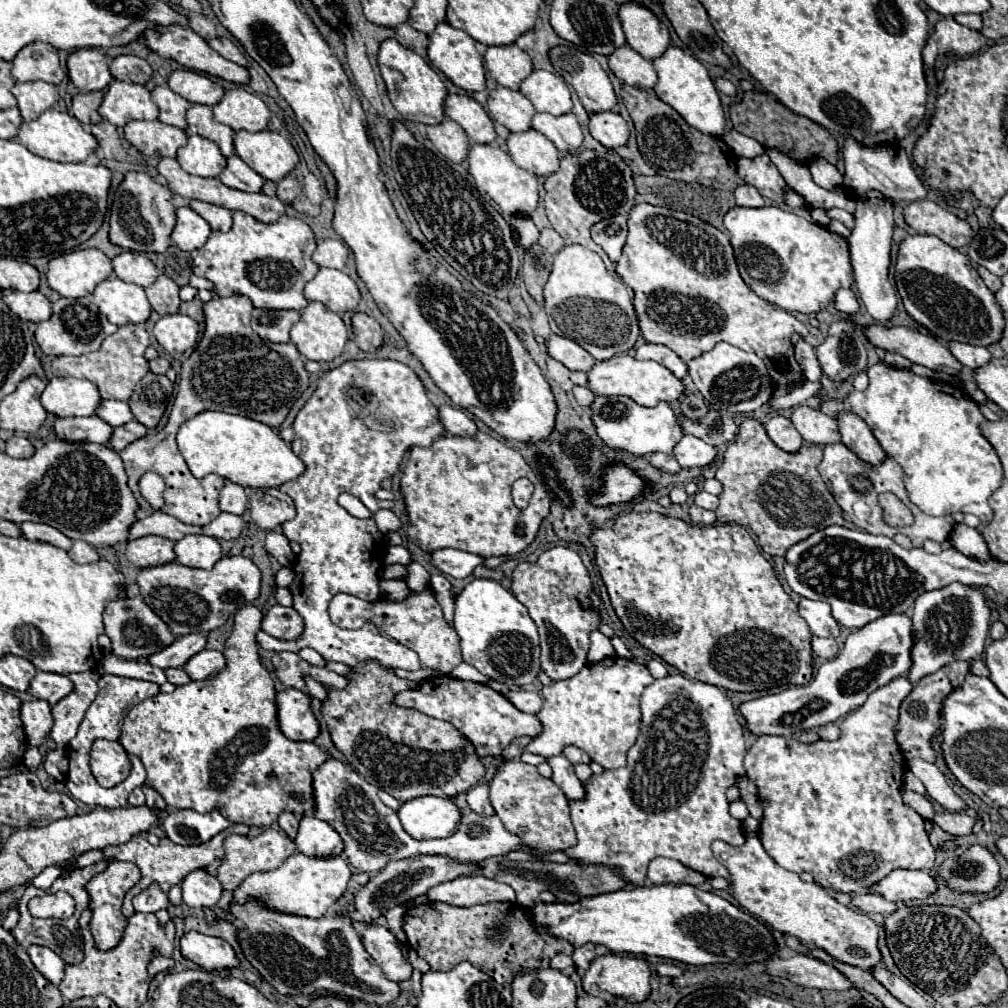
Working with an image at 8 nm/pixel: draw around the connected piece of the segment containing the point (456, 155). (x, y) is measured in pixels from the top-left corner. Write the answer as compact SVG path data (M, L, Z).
M446 118L440 124L426 126L426 134L430 142L450 160L450 162L464 162L468 154L468 136L460 124Z

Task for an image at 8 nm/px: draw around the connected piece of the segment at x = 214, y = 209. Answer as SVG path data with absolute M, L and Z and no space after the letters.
M190 200L190 208L194 208L194 212L198 212L212 226L212 230L228 232L232 228L232 212L228 208L208 204L202 200Z

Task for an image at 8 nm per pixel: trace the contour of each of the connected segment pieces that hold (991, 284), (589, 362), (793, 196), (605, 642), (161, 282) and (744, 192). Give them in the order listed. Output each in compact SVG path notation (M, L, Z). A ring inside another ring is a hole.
M978 266L978 274L980 274L980 278L984 280L984 284L988 286L988 290L992 290L992 292L996 292L1000 286L1002 286L1002 280L998 278L998 276L994 276L992 272L988 272L986 268L982 268L982 266Z
M552 334L548 340L546 340L546 346L548 346L548 354L558 360L560 364L564 364L568 370L582 370L582 372L588 372L592 366L594 366L594 358L592 354L588 354L584 348L580 348L576 342L568 340L568 338L562 338L558 334Z
M784 190L784 202L786 202L790 208L794 208L794 210L798 210L798 208L810 208L810 206L806 204L806 200L804 200L798 192L794 192L794 190Z
M596 630L596 632L592 632L590 640L592 640L592 646L590 646L588 656L586 656L586 660L588 660L590 664L602 662L604 658L608 658L608 656L614 656L614 654L616 654L616 650L614 650L614 646L612 646L610 638L606 638L602 632L598 632L598 630Z
M160 274L156 278L156 282L152 286L146 288L146 296L152 304L152 308L166 316L166 314L176 314L178 312L178 306L180 306L180 298L178 298L178 284L168 278L166 274Z
M738 186L734 190L734 196L736 196L736 204L738 206L748 206L748 208L760 208L764 206L764 198L760 196L760 192L754 188L754 186Z

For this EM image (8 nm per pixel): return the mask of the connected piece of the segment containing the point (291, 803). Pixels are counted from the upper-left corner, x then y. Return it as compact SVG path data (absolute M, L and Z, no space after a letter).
M254 604L240 608L234 616L234 630L226 640L224 658L226 668L212 678L192 680L190 684L176 686L172 694L158 694L136 704L124 718L124 736L120 742L128 754L140 756L148 776L146 786L156 790L168 806L182 810L190 808L200 814L218 810L234 824L248 826L272 826L286 810L296 816L314 814L314 770L320 768L330 754L314 742L288 740L278 728L278 704L276 688L270 672L260 664L256 632L262 624L262 610Z

